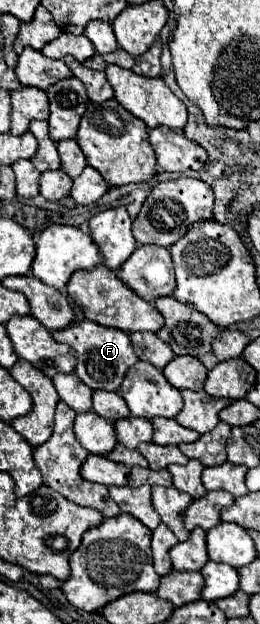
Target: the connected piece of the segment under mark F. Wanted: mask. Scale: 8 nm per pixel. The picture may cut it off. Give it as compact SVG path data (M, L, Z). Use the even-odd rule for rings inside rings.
M74 321L72 325L68 325L66 329L60 331L52 331L52 337L60 343L70 345L76 351L76 375L80 377L80 381L84 381L90 389L106 389L106 391L118 391L118 387L122 385L122 379L126 375L126 371L138 361L130 337L128 333L120 331L120 329L108 329L102 325L96 325L94 321Z

